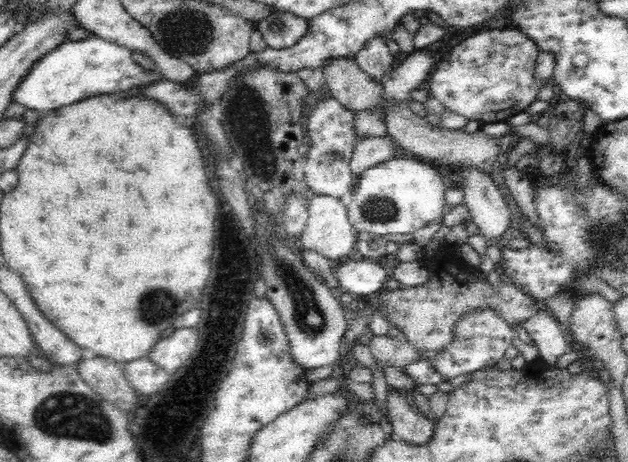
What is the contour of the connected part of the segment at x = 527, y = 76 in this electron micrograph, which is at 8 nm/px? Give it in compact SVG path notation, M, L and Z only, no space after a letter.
M513 27L495 28L476 33L462 40L460 45L451 45L448 52L444 53L440 61L435 63L427 79L429 93L444 104L446 109L469 120L483 124L506 123L507 119L526 111L529 105L537 100L536 95L544 85L543 81L534 75L539 53L534 40Z

